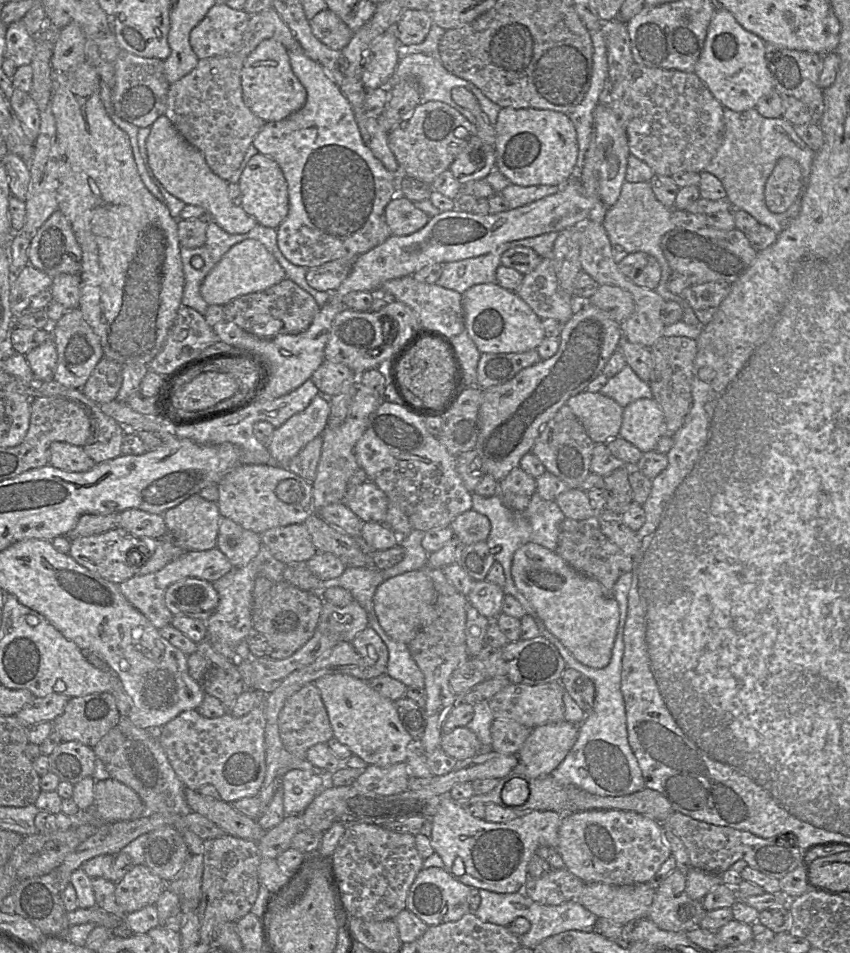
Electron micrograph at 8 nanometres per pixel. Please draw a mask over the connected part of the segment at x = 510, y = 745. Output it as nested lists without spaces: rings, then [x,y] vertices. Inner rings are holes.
[[[494,719],[491,726],[492,750],[501,754],[517,754],[531,730],[511,720]]]

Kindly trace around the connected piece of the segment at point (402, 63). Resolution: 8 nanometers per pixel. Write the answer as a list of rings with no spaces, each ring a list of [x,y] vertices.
[[[415,53],[415,54],[408,54],[404,57],[401,57],[400,61],[398,62],[396,69],[391,76],[389,81],[389,85],[393,83],[398,83],[404,79],[414,78],[418,81],[421,89],[421,102],[427,101],[439,101],[450,105],[451,107],[455,108],[458,112],[460,112],[469,122],[472,124],[476,124],[476,117],[475,115],[468,109],[463,108],[462,106],[455,103],[455,101],[451,97],[451,91],[455,87],[464,87],[470,92],[474,94],[477,98],[481,110],[487,115],[489,124],[494,127],[497,122],[498,114],[502,107],[497,105],[496,103],[492,102],[489,98],[487,98],[474,84],[471,82],[459,78],[449,71],[445,69],[442,65],[441,61],[437,57],[432,57],[423,53]]]

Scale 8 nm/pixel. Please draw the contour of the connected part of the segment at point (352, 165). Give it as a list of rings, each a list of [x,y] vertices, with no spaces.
[[[288,52],[288,55],[293,73],[306,90],[306,101],[299,110],[287,118],[266,122],[255,136],[252,145],[260,154],[272,158],[279,165],[287,183],[289,210],[285,220],[276,229],[279,250],[292,264],[310,269],[341,258],[356,258],[380,245],[391,235],[385,222],[385,208],[391,199],[398,194],[399,174],[388,171],[364,143],[350,103],[339,87],[326,75],[323,67],[309,58],[304,52]]]

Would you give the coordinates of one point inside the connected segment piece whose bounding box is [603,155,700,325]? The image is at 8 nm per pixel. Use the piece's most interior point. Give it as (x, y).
(637, 222)

